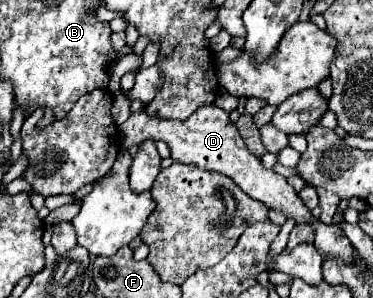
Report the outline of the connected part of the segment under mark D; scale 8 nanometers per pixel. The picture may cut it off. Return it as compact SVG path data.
M213 104L201 106L201 110L195 110L195 114L191 114L191 118L187 118L183 122L147 116L147 110L141 108L141 110L133 112L119 126L119 136L121 136L121 144L125 148L129 148L133 144L137 146L145 138L163 140L171 148L173 160L185 162L185 164L191 162L191 164L195 164L195 166L199 166L203 170L221 172L221 174L229 176L253 200L259 200L265 206L269 206L269 208L273 208L277 212L283 212L285 216L293 216L297 224L301 224L301 222L311 224L315 228L315 246L321 252L321 256L341 256L349 264L353 264L351 262L351 256L353 256L355 248L351 246L351 242L347 240L347 236L343 234L343 230L337 224L323 224L315 216L311 216L311 212L307 210L307 206L303 206L303 202L295 194L293 186L289 186L289 182L283 176L275 174L273 170L263 168L261 160L247 150L243 138L239 136L239 130L233 124L227 122L227 112L223 112L221 108L215 108Z

